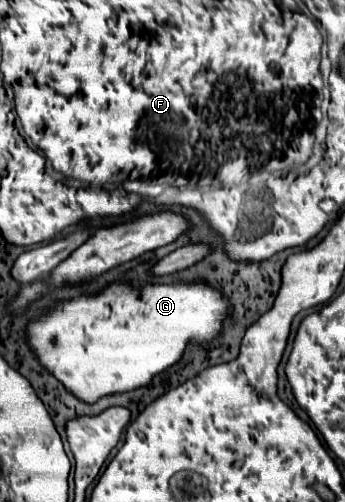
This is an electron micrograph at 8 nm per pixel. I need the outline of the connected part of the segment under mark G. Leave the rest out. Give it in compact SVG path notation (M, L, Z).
M175 282L175 284L149 284L145 290L113 284L95 296L77 296L71 302L61 302L53 312L31 322L27 328L29 344L39 362L79 400L93 404L113 392L127 392L147 386L151 378L173 366L189 340L209 342L223 328L229 306L223 294L203 282Z

